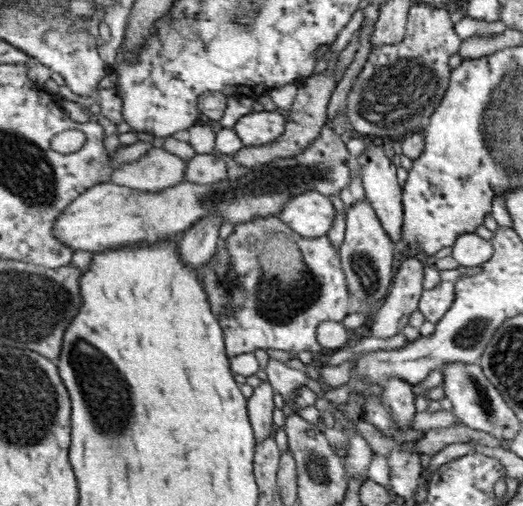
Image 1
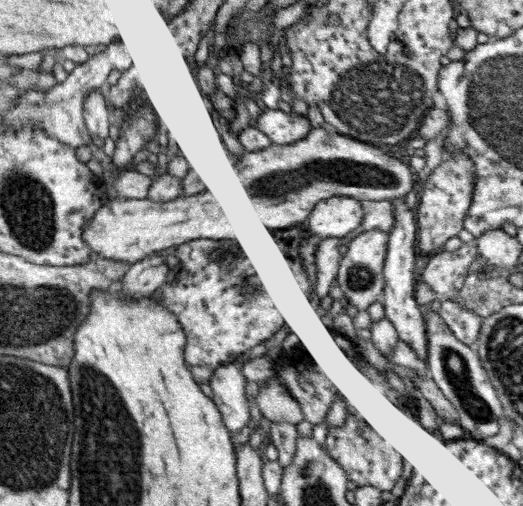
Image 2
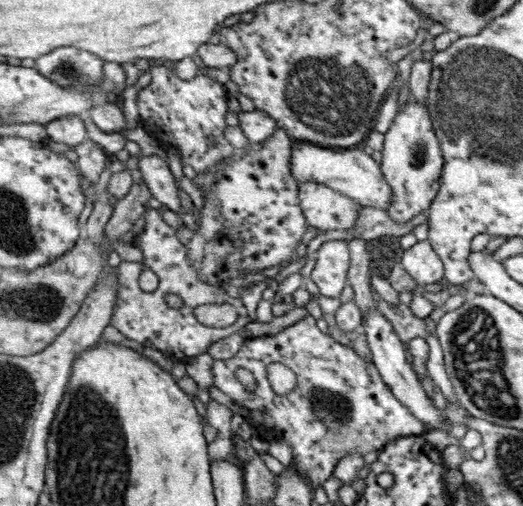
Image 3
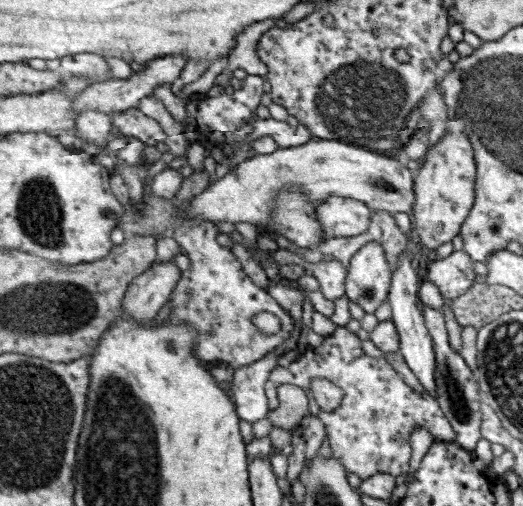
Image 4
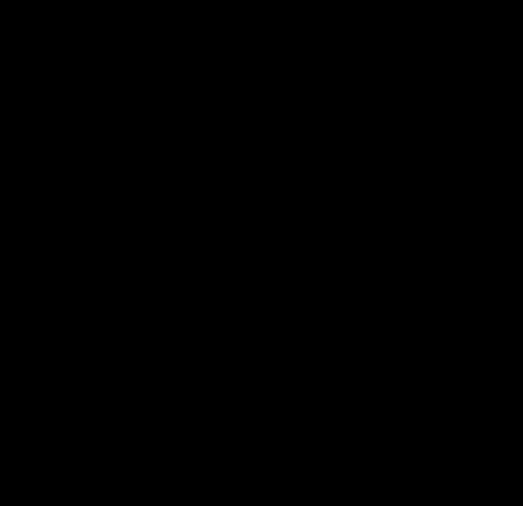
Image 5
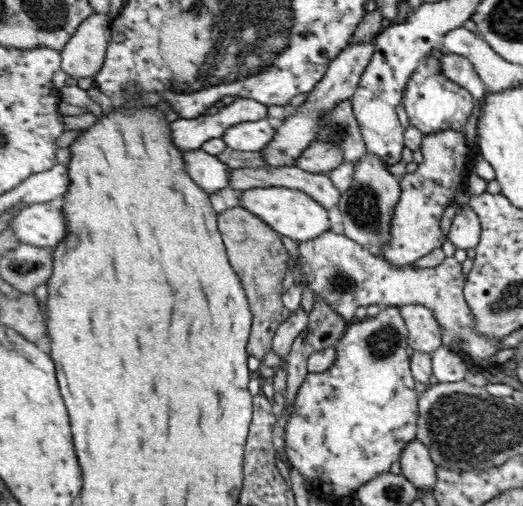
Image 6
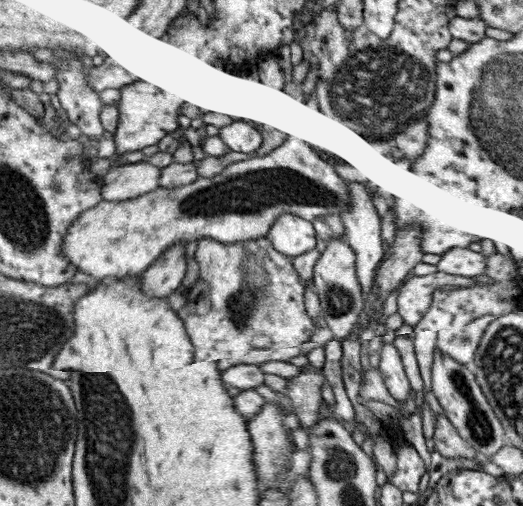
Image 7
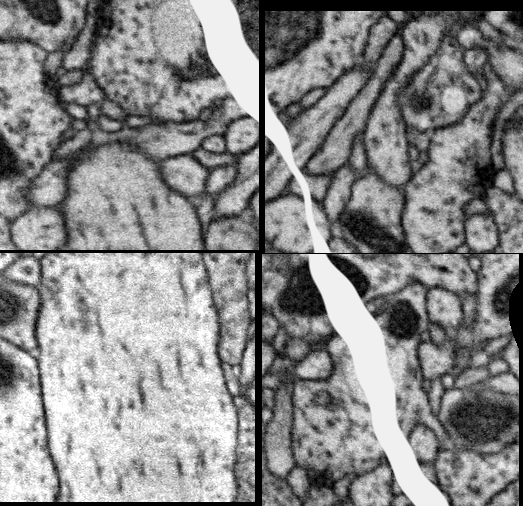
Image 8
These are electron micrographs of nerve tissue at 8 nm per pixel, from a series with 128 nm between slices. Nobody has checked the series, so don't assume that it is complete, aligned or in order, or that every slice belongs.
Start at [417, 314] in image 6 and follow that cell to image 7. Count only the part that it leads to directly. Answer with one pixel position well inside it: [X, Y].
[415, 300]

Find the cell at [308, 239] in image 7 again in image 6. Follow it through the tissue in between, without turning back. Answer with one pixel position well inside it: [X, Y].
[293, 213]

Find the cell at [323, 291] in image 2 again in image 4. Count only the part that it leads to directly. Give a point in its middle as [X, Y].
[332, 276]

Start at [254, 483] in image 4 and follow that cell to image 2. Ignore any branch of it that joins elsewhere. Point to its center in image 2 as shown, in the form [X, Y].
[256, 494]

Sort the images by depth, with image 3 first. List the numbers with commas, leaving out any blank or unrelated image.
3, 4, 2, 7, 1, 8, 6

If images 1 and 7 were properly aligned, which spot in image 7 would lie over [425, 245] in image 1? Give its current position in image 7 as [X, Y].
[405, 256]

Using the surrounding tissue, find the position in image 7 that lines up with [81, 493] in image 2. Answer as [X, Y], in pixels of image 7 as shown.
[82, 498]

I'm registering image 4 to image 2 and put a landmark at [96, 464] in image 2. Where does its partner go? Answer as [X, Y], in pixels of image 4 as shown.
[103, 452]

